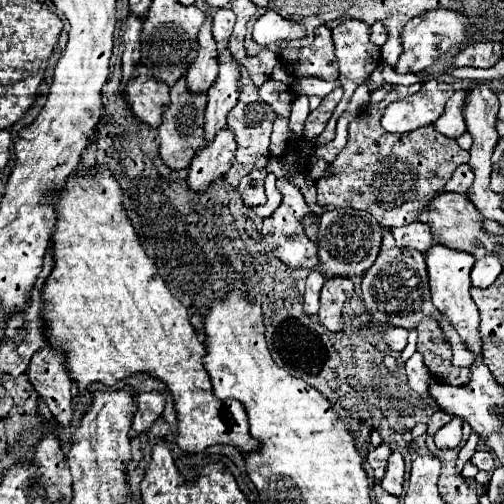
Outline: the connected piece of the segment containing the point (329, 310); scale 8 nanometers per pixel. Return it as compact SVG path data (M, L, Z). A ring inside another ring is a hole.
M334 277L328 279L320 293L320 323L330 331L342 329L342 307L354 295L354 283L348 277Z

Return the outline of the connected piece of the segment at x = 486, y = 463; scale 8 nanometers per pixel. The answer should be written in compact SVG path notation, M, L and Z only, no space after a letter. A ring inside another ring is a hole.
M480 449L480 451L472 457L472 463L474 463L478 469L490 471L490 469L492 469L492 463L494 463L492 451L490 451L490 449Z

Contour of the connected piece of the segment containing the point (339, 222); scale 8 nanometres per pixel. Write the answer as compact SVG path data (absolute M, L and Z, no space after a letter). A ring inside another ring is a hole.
M332 209L332 211L324 211L322 215L318 215L318 265L322 267L324 273L328 275L348 275L348 277L356 277L366 273L380 251L382 245L382 225L366 211L354 211L350 213L350 209Z

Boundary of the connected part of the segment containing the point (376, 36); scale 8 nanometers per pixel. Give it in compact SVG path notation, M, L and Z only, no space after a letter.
M376 21L376 23L372 25L372 35L370 35L370 39L372 39L376 45L380 45L380 47L386 43L388 33L386 33L386 29L384 29L384 25L382 25L380 21Z

